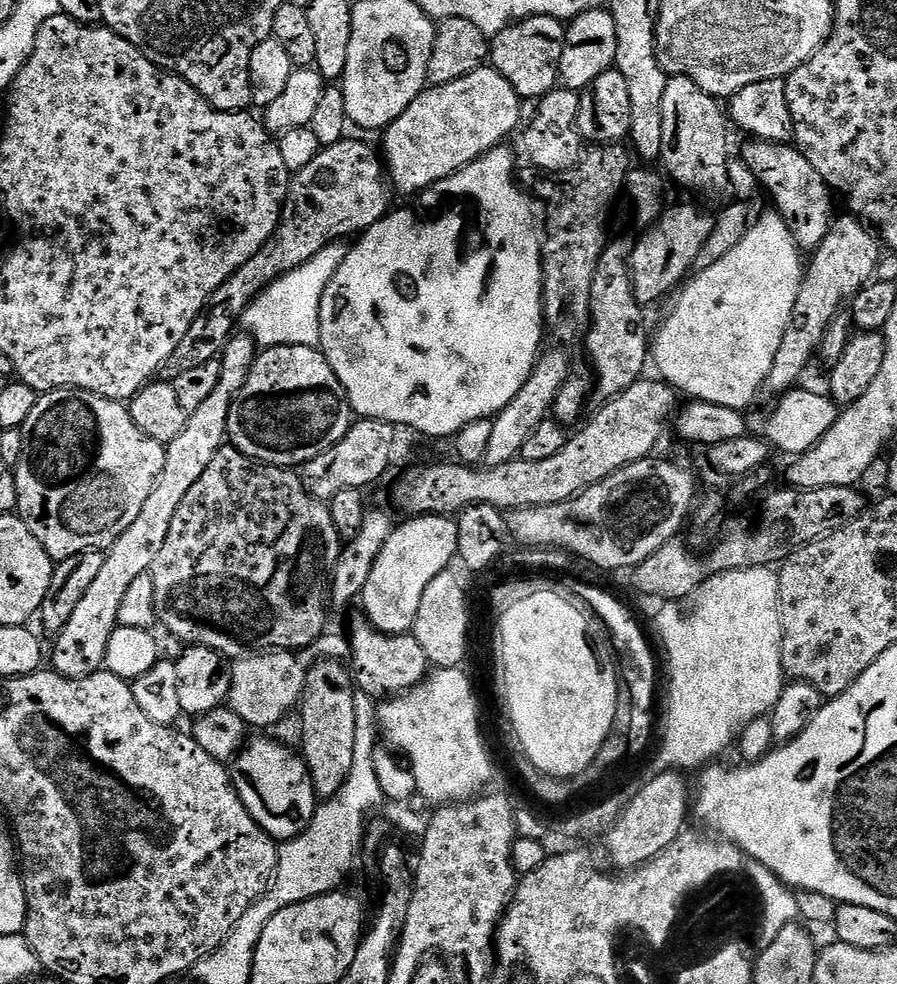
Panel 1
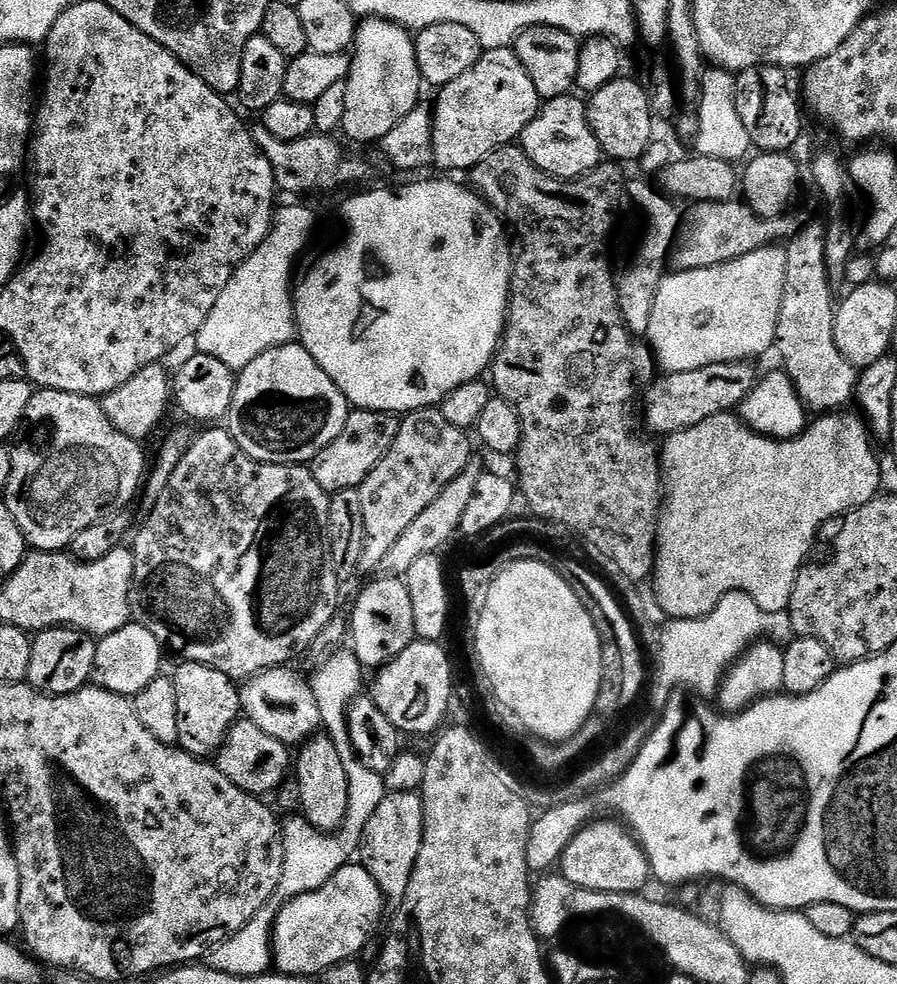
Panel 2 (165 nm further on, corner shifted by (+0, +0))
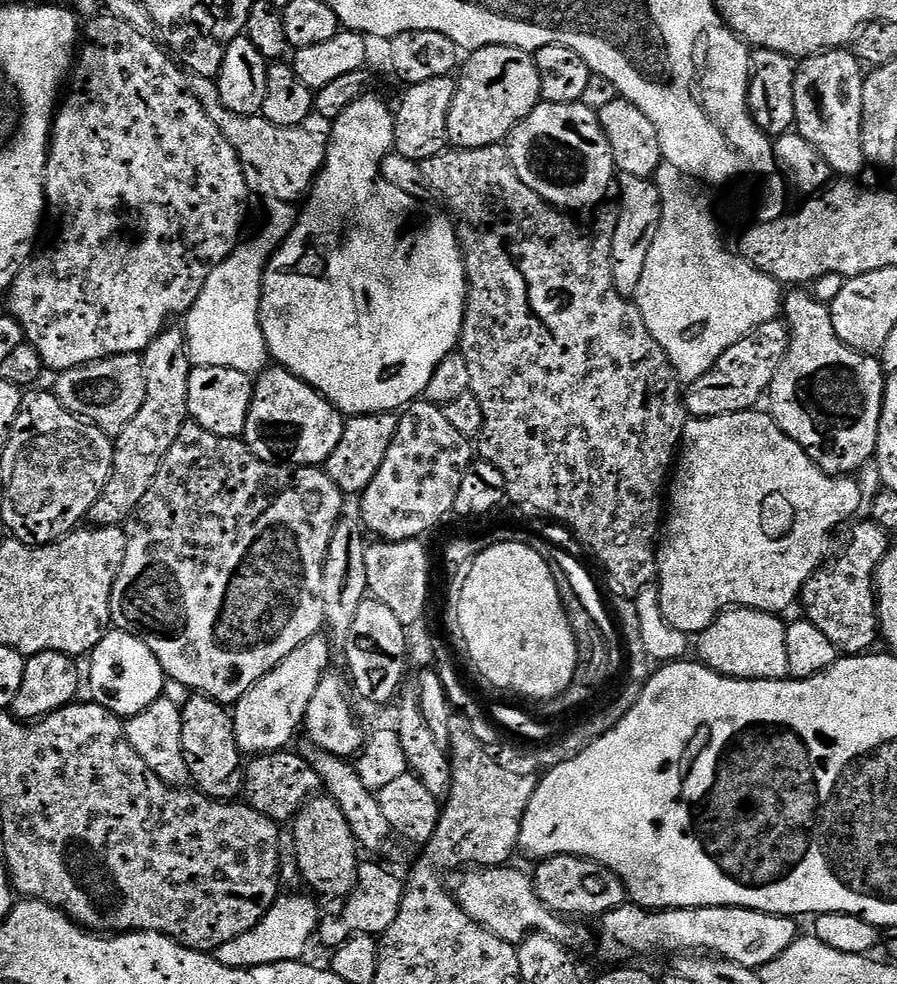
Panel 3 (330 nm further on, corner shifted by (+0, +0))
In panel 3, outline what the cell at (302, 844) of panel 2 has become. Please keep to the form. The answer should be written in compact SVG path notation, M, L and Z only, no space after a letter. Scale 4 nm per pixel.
M277 896L258 926L246 930L246 934L238 934L238 938L230 938L230 942L222 942L222 946L216 948L216 960L227 968L257 968L287 960L300 960L322 923L320 908L315 904L317 901L308 896Z

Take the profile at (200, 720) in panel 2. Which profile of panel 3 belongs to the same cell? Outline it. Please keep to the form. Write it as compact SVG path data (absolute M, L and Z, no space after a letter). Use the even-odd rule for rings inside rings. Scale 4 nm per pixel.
M192 694L181 707L180 713L182 750L186 754L186 766L191 783L211 800L235 801L242 792L238 783L238 777L242 772L242 753L235 738L233 713L218 701L199 694ZM236 775L238 775L237 780Z

